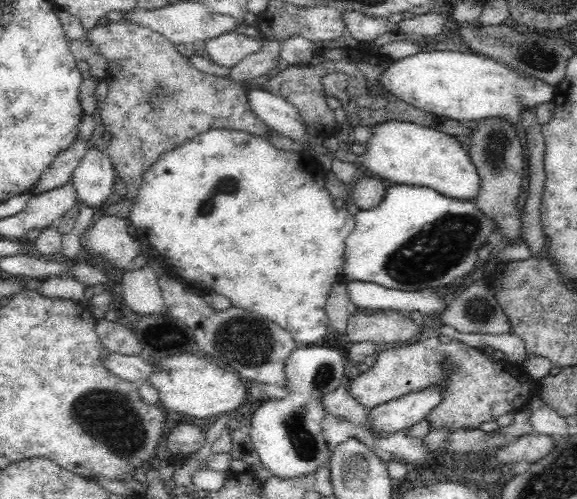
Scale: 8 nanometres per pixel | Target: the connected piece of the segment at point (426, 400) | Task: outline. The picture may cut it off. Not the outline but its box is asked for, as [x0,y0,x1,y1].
[370,362,455,436]

